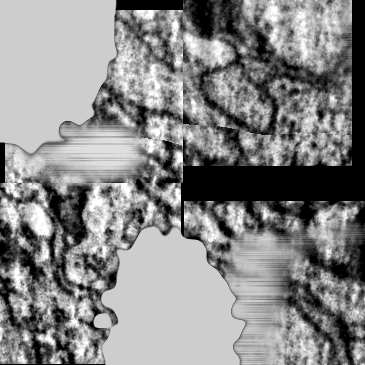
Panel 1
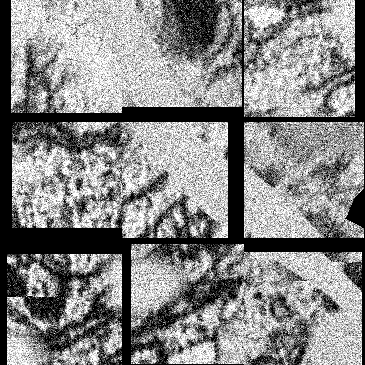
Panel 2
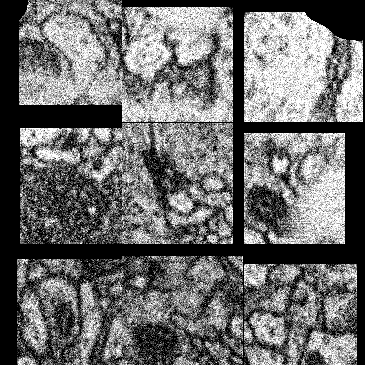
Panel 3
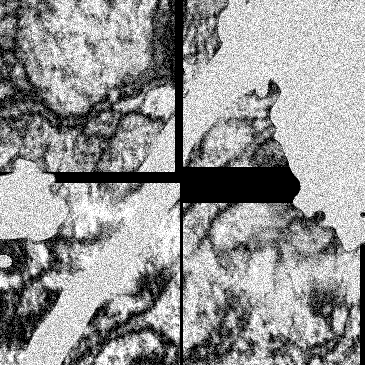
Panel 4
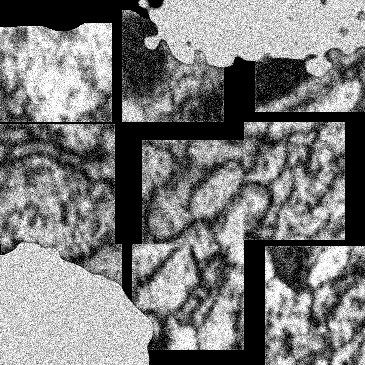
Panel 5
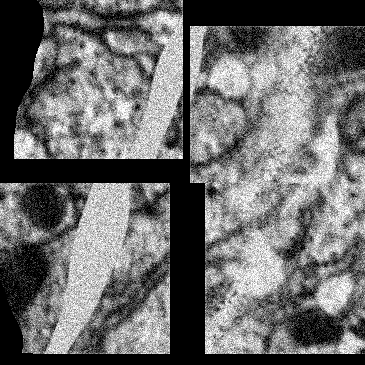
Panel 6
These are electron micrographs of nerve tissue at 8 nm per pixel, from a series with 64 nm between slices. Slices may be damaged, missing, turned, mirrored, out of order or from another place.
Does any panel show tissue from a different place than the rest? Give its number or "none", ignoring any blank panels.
3

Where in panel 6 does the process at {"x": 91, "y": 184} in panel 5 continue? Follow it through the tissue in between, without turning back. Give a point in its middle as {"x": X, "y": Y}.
{"x": 102, "y": 117}

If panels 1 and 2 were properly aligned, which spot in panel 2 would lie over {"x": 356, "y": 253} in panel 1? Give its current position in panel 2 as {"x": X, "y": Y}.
{"x": 55, "y": 321}

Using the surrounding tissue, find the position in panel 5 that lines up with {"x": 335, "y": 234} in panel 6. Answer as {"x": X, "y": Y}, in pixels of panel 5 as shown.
{"x": 276, "y": 347}

